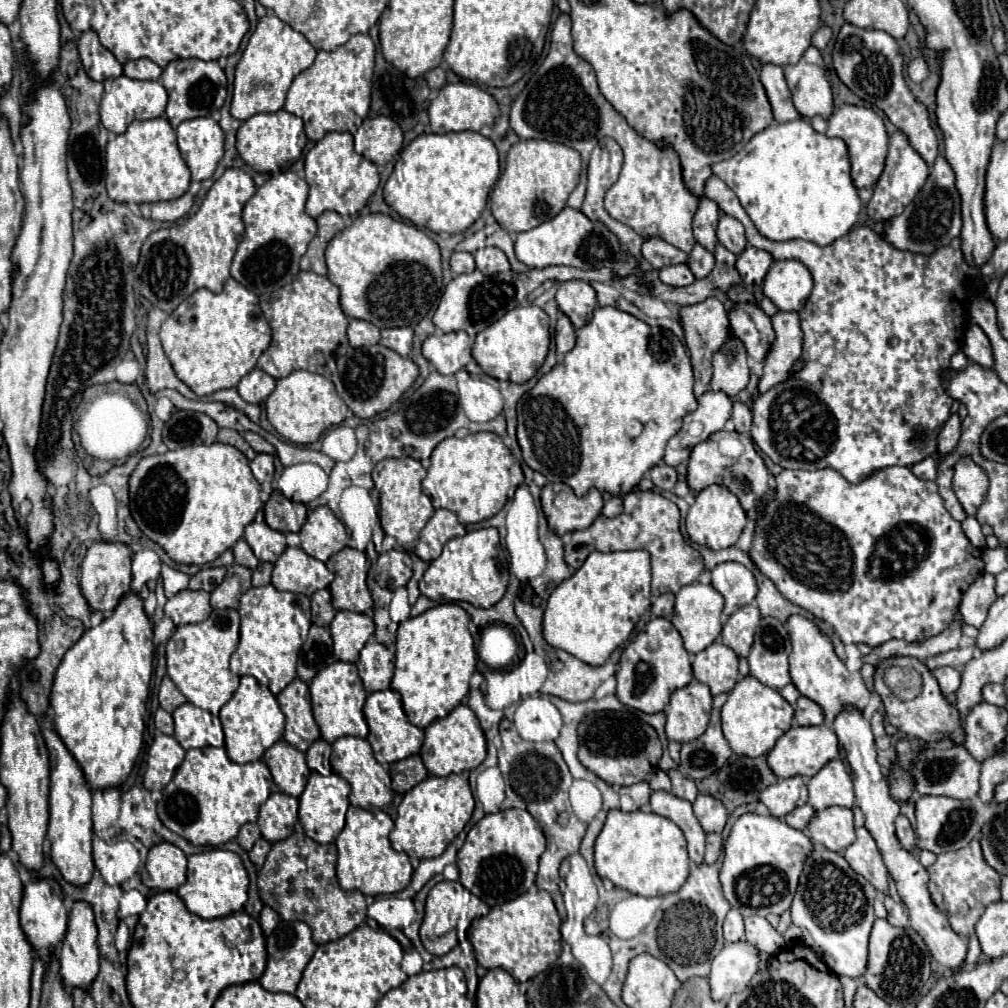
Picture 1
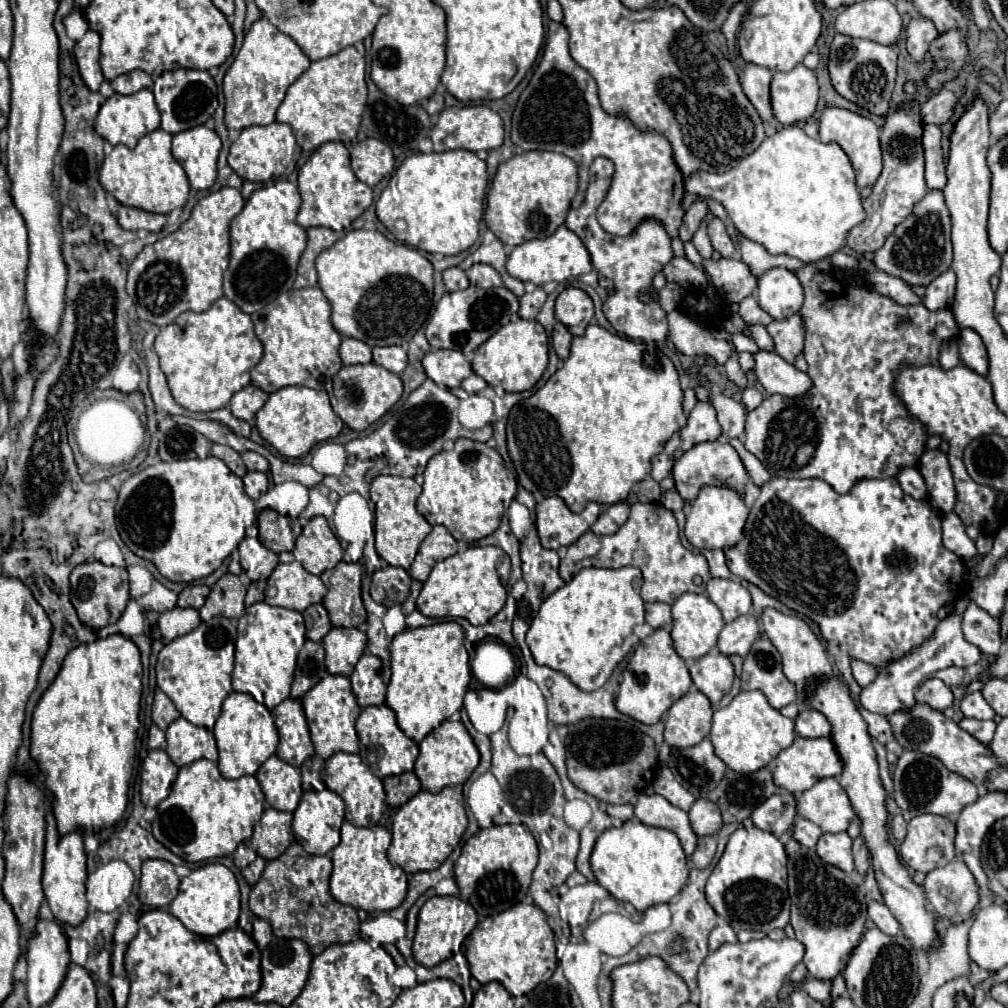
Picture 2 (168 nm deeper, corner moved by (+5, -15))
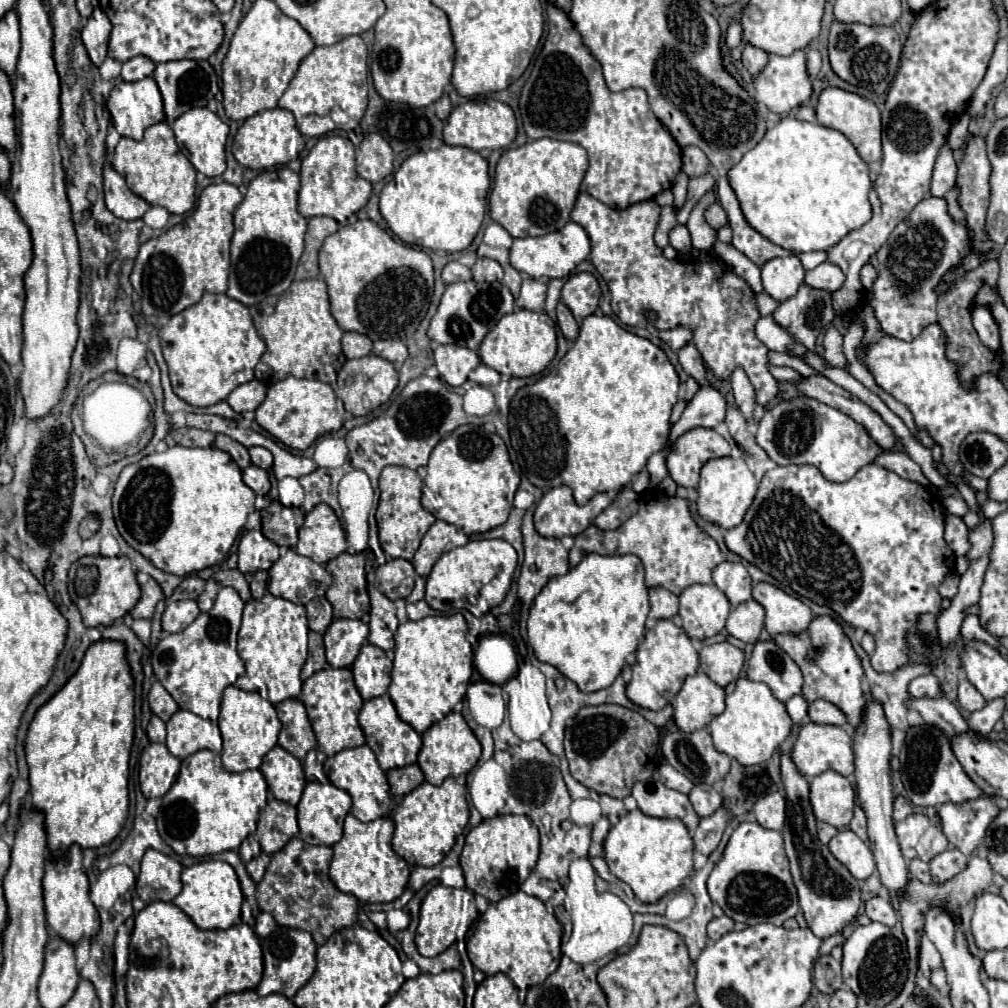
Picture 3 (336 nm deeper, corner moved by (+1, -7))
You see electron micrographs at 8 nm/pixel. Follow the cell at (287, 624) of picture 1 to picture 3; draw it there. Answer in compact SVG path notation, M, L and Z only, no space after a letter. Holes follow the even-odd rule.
M266 594L260 600L250 600L244 606L242 626L238 632L238 654L246 664L246 674L236 680L242 690L262 692L266 700L278 704L296 698L302 688L300 670L306 662L309 626L306 626L306 608L284 598Z

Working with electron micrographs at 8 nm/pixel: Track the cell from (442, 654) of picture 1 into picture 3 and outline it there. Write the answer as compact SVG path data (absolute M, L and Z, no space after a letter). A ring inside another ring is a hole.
M462 614L428 616L418 622L398 626L396 656L392 668L392 684L388 694L398 710L398 716L418 734L442 720L464 698L472 676L472 648L466 640L466 620Z

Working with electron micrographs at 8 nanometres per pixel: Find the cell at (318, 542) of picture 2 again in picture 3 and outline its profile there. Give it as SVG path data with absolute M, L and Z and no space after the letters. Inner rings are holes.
M318 504L306 514L306 520L298 530L296 552L320 566L346 552L346 534L328 504Z

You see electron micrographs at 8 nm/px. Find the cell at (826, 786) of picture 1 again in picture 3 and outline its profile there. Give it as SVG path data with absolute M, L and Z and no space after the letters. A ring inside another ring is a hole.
M824 772L810 778L810 804L816 820L840 830L854 816L856 792L842 774Z

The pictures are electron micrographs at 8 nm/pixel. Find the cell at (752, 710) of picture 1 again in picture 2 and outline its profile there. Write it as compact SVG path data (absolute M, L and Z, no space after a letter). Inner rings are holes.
M760 690L740 692L728 706L716 710L710 732L710 742L716 756L740 774L758 772L758 768L764 768L770 760L774 760L780 750L788 748L794 738L794 722L772 708Z

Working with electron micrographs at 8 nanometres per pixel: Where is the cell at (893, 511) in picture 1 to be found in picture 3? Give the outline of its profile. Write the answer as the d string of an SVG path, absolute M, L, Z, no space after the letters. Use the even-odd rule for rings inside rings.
M868 464L864 468L860 468L856 472L854 478L850 478L848 482L844 484L834 484L834 482L828 482L822 472L814 466L776 466L774 470L768 470L758 486L758 492L756 492L756 498L752 502L752 506L748 508L744 520L740 526L736 528L730 528L724 532L724 540L726 540L726 546L730 552L742 556L744 560L748 560L750 564L758 566L762 572L770 574L774 580L778 580L782 586L794 590L796 594L820 604L820 606L828 606L832 608L848 626L852 628L860 628L868 634L874 636L874 642L876 642L876 650L874 650L874 658L872 658L872 668L878 670L878 672L884 672L884 674L890 674L898 668L902 668L908 660L910 660L910 644L908 644L908 632L912 630L912 626L920 620L922 614L934 614L938 616L942 612L942 598L938 594L938 588L942 584L942 580L946 578L948 572L952 572L954 568L954 552L950 550L950 546L946 544L944 540L944 506L942 506L942 500L938 496L934 496L930 490L910 482L910 480L904 480L900 478L898 474L878 466L878 464Z

